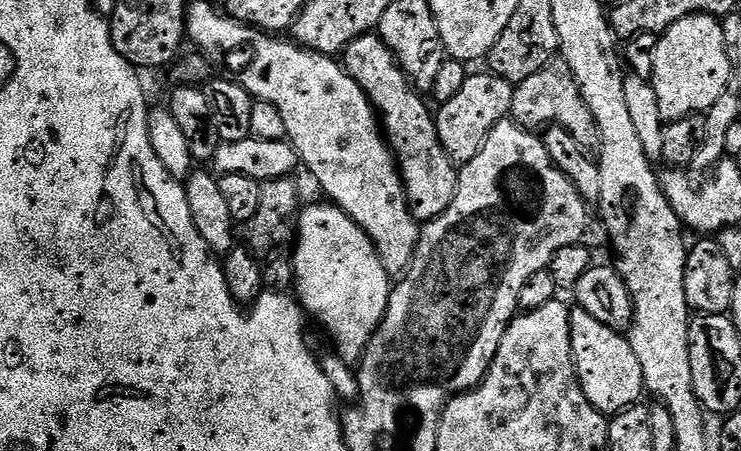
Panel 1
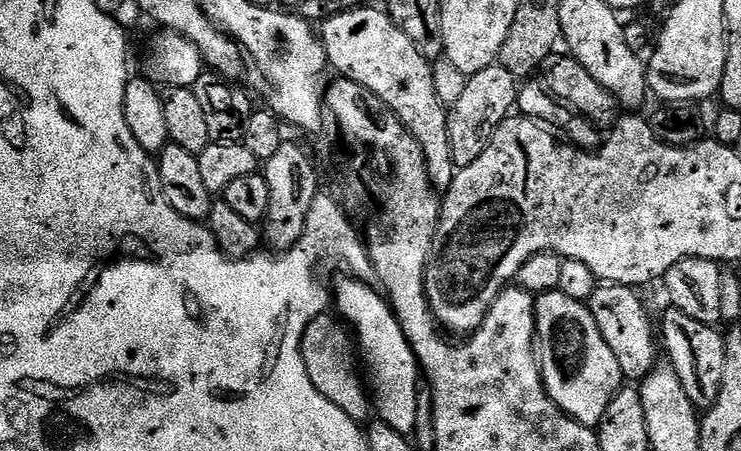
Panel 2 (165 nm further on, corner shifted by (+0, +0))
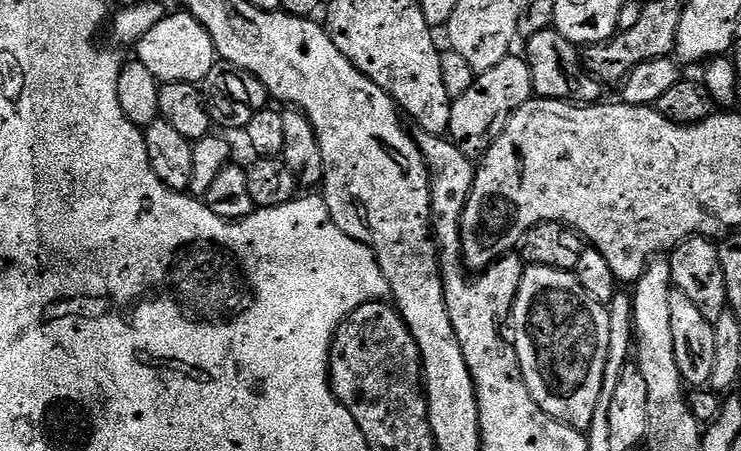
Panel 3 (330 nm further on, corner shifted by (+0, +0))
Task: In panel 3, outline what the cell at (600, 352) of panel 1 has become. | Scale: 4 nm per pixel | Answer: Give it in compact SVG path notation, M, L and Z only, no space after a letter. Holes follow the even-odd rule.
M533 264L524 269L522 286L518 286L518 294L510 313L511 320L512 349L518 354L522 378L534 402L538 402L538 406L542 406L542 410L546 410L546 414L550 414L555 420L572 428L586 430L594 418L594 406L598 406L598 398L604 395L602 378L606 374L610 350L610 318L607 307L594 302L594 298L590 298L590 294L582 290L582 282L578 282L575 271L563 272L557 268Z

